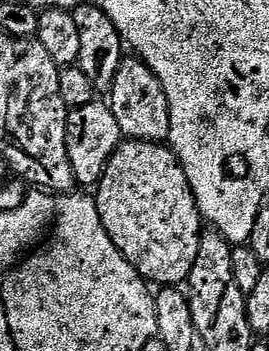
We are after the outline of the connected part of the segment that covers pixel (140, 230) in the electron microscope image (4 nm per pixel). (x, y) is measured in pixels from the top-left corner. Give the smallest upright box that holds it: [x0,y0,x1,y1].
[94,139,202,285]

